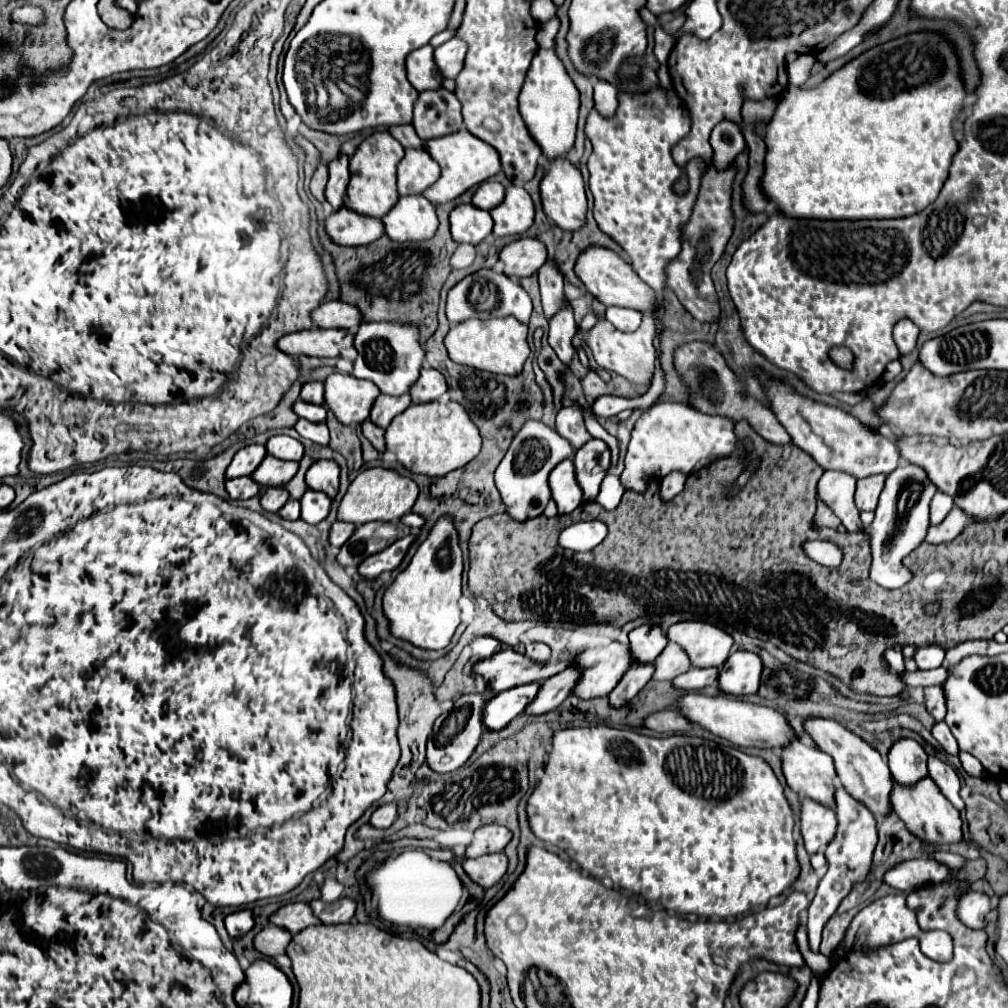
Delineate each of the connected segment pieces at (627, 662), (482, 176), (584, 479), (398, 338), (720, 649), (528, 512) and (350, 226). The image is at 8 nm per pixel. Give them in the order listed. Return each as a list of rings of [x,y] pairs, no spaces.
[[[613,641],[607,647],[593,647],[583,651],[577,667],[585,669],[585,673],[577,683],[577,689],[573,689],[573,695],[581,699],[609,695],[621,677],[631,669],[631,665],[635,665],[635,659],[627,643]]]
[[[467,129],[451,133],[449,137],[437,137],[437,139],[425,141],[425,151],[441,167],[441,177],[431,187],[427,187],[423,191],[423,197],[429,199],[433,205],[453,201],[455,197],[463,195],[473,185],[483,183],[485,179],[493,177],[501,169],[501,161],[497,157],[497,151],[491,145],[485,145],[485,141],[477,141],[477,137],[473,137]]]
[[[591,439],[575,453],[573,465],[575,465],[577,483],[583,491],[583,501],[593,503],[599,493],[601,481],[611,465],[609,447],[601,439]]]
[[[373,321],[359,325],[355,335],[355,369],[357,379],[373,381],[385,395],[401,395],[409,391],[409,385],[417,381],[423,367],[425,349],[419,343],[419,327],[415,323],[393,323],[393,321]]]
[[[679,621],[669,627],[667,637],[689,653],[693,667],[721,667],[733,647],[725,629],[705,621]]]
[[[533,419],[525,421],[525,425],[513,437],[507,455],[503,457],[503,461],[495,471],[495,485],[503,497],[503,503],[507,505],[507,513],[513,519],[525,521],[531,517],[539,517],[543,513],[545,505],[551,499],[547,477],[555,469],[555,465],[567,459],[571,453],[573,447],[555,429],[547,427],[541,421],[533,421]]]
[[[341,207],[325,219],[325,231],[337,245],[361,247],[371,245],[383,235],[383,223],[373,221],[373,217],[361,217]]]

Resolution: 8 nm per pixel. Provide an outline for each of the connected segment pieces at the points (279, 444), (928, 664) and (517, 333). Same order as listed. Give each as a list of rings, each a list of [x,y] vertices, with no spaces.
[[[287,435],[271,437],[265,447],[267,447],[269,455],[283,459],[283,461],[301,461],[301,457],[303,457],[303,445],[297,439],[287,437]]]
[[[925,645],[925,647],[917,647],[915,649],[915,663],[919,669],[935,669],[943,665],[943,657],[945,657],[945,649],[941,649],[939,645]]]
[[[513,317],[485,321],[469,319],[461,325],[453,325],[445,337],[445,347],[453,363],[495,375],[519,375],[523,371],[525,359],[531,353],[527,345],[527,325],[513,321]]]

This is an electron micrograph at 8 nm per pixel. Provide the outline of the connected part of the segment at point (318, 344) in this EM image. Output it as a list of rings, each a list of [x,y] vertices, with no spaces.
[[[305,329],[287,333],[277,341],[277,347],[291,357],[337,357],[343,349],[353,347],[353,337],[343,329]]]

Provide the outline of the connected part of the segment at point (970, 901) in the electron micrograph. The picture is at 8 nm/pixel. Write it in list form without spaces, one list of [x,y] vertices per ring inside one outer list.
[[[969,891],[969,893],[961,895],[961,899],[959,899],[957,915],[971,929],[985,929],[989,911],[991,911],[991,901],[985,893]]]

